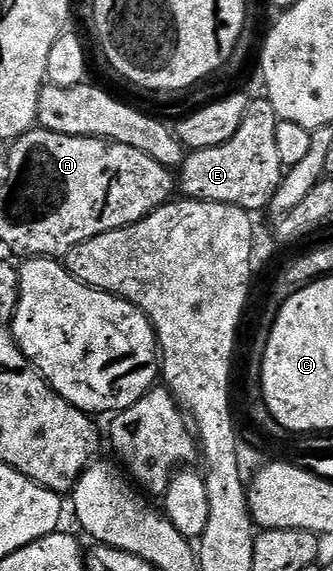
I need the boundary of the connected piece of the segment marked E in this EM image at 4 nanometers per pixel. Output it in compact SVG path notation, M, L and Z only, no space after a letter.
M254 97L235 136L218 146L189 150L179 167L179 190L186 199L215 204L231 204L250 212L264 211L286 171L279 160L275 128L278 116L268 97Z

